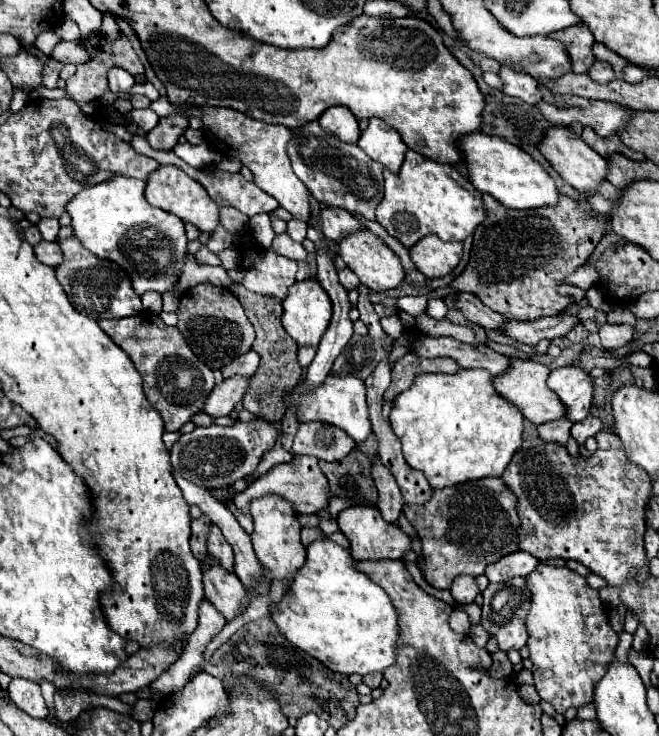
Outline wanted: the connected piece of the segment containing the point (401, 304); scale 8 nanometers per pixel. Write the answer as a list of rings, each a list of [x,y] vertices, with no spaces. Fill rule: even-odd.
[[[435,290],[431,291],[429,294],[419,296],[404,296],[397,300],[396,307],[399,310],[405,311],[410,315],[417,317],[418,313],[422,314],[426,309],[426,302],[431,298],[440,298],[440,291],[438,290],[438,295],[435,295]]]

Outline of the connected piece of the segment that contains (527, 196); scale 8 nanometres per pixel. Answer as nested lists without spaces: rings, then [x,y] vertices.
[[[475,131],[465,137],[459,137],[457,149],[461,149],[467,175],[473,187],[481,193],[493,195],[507,209],[537,209],[543,205],[557,203],[559,191],[553,177],[517,145],[501,137],[491,137],[481,131]]]

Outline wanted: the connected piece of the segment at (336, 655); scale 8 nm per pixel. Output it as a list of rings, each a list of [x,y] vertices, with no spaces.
[[[323,539],[315,541],[307,547],[307,561],[297,571],[289,593],[277,603],[275,611],[271,613],[273,623],[279,627],[281,635],[297,649],[305,651],[307,655],[319,659],[327,669],[351,675],[367,675],[375,671],[385,671],[395,661],[395,647],[397,647],[397,611],[389,601],[387,593],[369,581],[363,573],[353,569],[351,553],[337,543]]]

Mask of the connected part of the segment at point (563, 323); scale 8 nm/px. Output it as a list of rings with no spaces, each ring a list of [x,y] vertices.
[[[555,315],[555,317],[541,317],[541,319],[533,319],[533,321],[507,321],[501,325],[501,331],[525,345],[535,347],[541,339],[555,339],[555,337],[563,337],[565,333],[569,333],[573,327],[577,325],[575,317],[563,317],[563,315]]]

